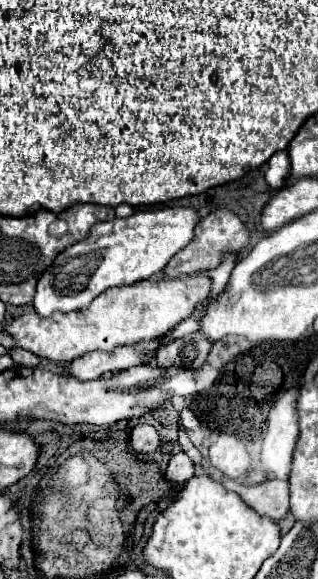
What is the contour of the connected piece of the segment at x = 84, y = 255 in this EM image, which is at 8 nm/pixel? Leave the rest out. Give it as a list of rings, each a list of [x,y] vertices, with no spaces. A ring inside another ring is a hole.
[[[153,207],[136,212],[130,218],[114,218],[110,222],[98,222],[90,236],[76,242],[42,274],[36,286],[34,308],[42,318],[50,318],[56,312],[74,312],[92,304],[92,300],[112,286],[126,286],[138,280],[154,278],[164,270],[170,258],[188,246],[194,238],[194,230],[202,216],[189,207]]]

